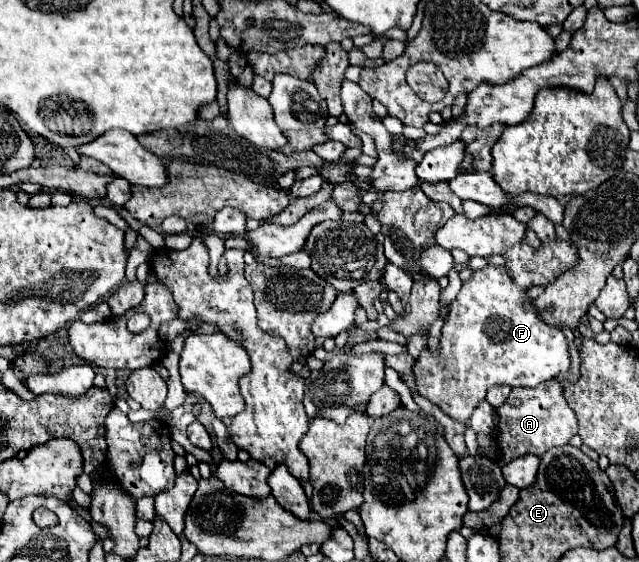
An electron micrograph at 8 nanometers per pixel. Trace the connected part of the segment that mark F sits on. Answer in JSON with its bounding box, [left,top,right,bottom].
[412,265,570,421]

